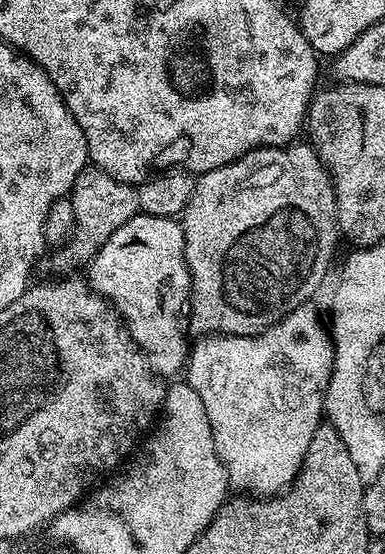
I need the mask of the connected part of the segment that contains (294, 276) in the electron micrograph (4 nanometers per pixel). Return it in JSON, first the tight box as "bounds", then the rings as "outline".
{"bounds":[179,140,339,336],"outline":[[[298,140],[288,147],[260,146],[243,155],[226,166],[214,170],[204,171],[194,181],[191,200],[187,204],[185,213],[180,215],[179,221],[185,237],[185,263],[189,269],[191,293],[189,295],[189,309],[187,311],[187,326],[194,335],[208,336],[211,334],[230,334],[231,336],[251,336],[262,334],[268,326],[274,326],[281,318],[287,316],[293,309],[308,303],[321,286],[325,273],[329,270],[329,261],[333,258],[333,249],[339,239],[339,223],[337,221],[337,197],[333,191],[333,180],[329,171],[321,163],[321,157],[308,141]]]}

